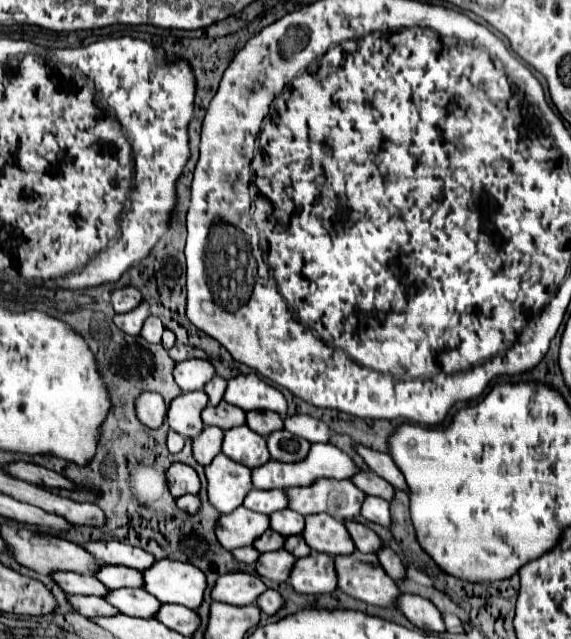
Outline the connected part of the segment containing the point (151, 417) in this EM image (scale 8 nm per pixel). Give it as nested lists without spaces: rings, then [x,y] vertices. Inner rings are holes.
[[[142,393],[136,401],[136,413],[140,415],[140,421],[144,425],[148,425],[150,429],[158,429],[162,427],[164,419],[166,419],[166,413],[168,413],[168,407],[162,399],[160,393]]]

